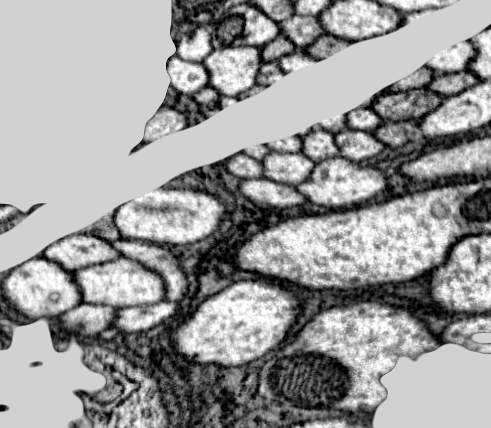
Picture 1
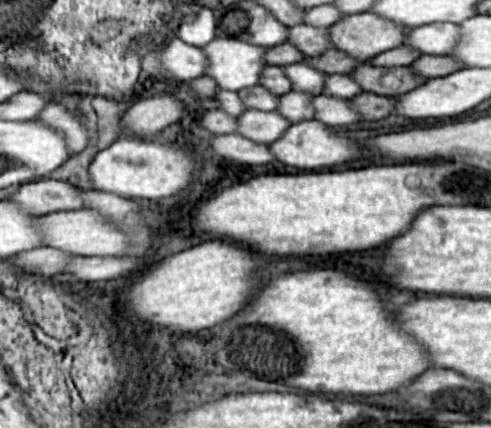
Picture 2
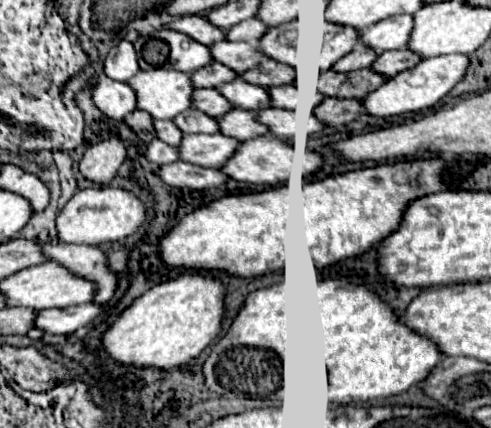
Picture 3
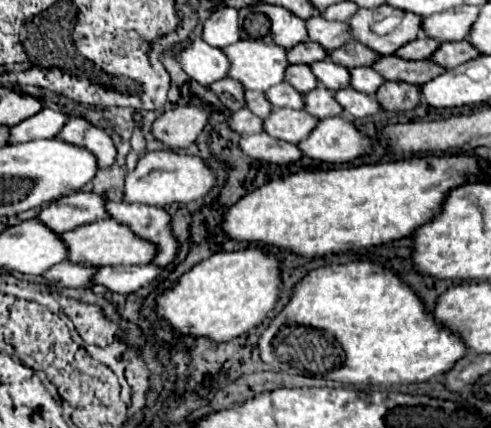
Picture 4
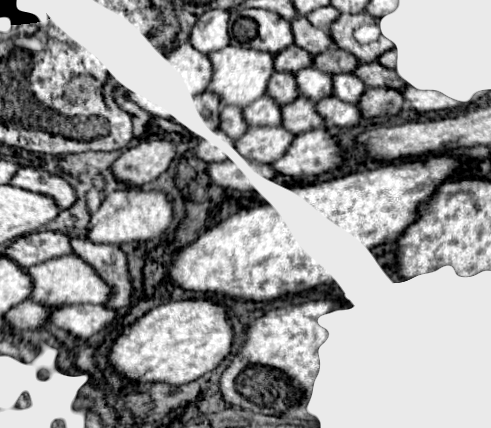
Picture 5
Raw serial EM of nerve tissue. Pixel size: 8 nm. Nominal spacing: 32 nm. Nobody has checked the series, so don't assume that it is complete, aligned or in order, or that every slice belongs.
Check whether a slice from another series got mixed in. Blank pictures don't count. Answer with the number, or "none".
none

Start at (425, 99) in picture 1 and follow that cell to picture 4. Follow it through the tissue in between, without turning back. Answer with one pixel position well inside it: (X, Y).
(392, 67)

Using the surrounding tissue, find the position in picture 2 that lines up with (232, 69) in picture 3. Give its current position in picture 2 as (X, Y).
(297, 52)

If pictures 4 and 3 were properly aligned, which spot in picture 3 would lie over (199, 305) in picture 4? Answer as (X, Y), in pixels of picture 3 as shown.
(135, 339)

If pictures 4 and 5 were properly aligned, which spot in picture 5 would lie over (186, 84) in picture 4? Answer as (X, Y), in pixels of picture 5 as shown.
(151, 119)

